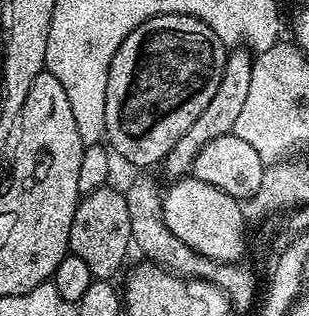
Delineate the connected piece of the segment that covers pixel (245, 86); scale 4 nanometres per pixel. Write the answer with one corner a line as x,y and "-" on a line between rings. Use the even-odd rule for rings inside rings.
228,50
225,69
221,73
221,85
217,85
217,93
213,93
209,105
205,105
205,113
201,113
201,117
197,117
197,121
193,121
193,125
189,125
185,137
181,137
181,141
177,141
177,145
173,145
173,149
169,149
167,158
161,164
161,170
168,175
168,180
174,181
190,176
191,166
197,153
201,153
201,149
205,149
205,145
209,145
209,141
234,132
237,117
241,114
241,108
245,105
249,94
249,84
253,81
254,64
255,60
250,50

